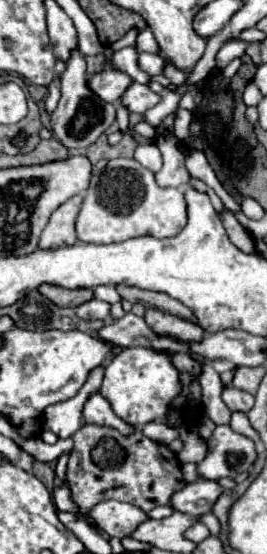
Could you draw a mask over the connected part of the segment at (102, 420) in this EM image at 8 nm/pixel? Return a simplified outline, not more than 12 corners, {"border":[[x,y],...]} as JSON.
{"border":[[102,394],[84,404],[86,424],[116,428],[130,436],[134,426],[116,416]]}

